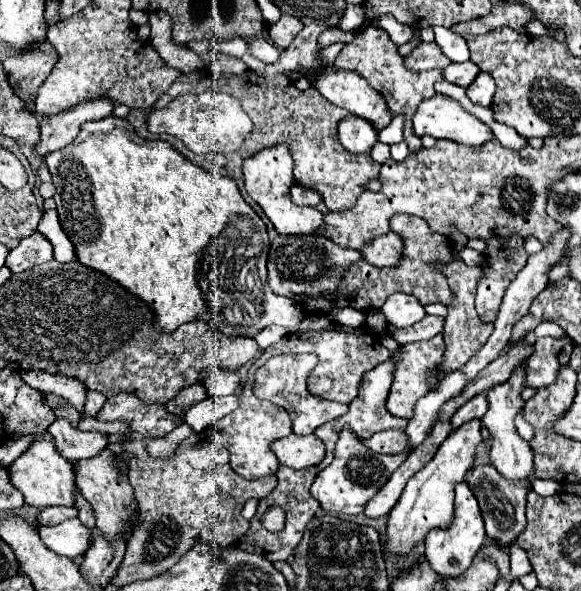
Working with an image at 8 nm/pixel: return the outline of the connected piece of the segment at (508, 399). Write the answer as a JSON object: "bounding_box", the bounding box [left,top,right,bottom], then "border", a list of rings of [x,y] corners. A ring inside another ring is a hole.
{"bounding_box":[483,360,533,480],"border":[[[523,360],[513,370],[513,374],[509,376],[507,382],[495,384],[495,386],[491,386],[487,390],[489,410],[483,416],[483,426],[489,430],[491,440],[493,440],[493,446],[491,446],[491,464],[505,478],[509,478],[509,480],[521,480],[521,478],[533,476],[533,452],[531,452],[531,446],[517,434],[517,428],[515,428],[515,418],[523,410],[523,404],[525,404],[525,400],[521,398],[521,392],[527,386],[525,384],[525,372],[527,372],[525,366],[527,366],[527,360]]]}

